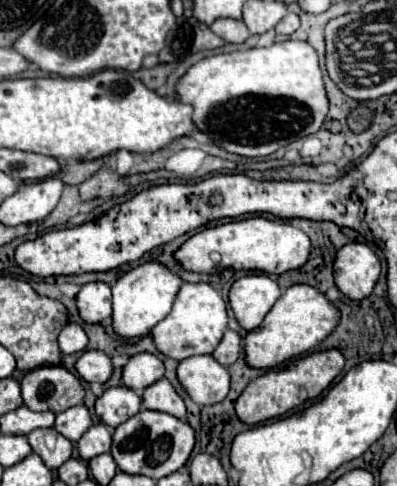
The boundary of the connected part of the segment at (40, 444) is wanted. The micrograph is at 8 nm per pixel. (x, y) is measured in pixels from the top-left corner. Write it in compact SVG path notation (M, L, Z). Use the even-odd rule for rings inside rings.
M35 429L29 435L33 451L45 461L49 469L59 469L67 459L71 459L73 441L63 437L55 429Z

